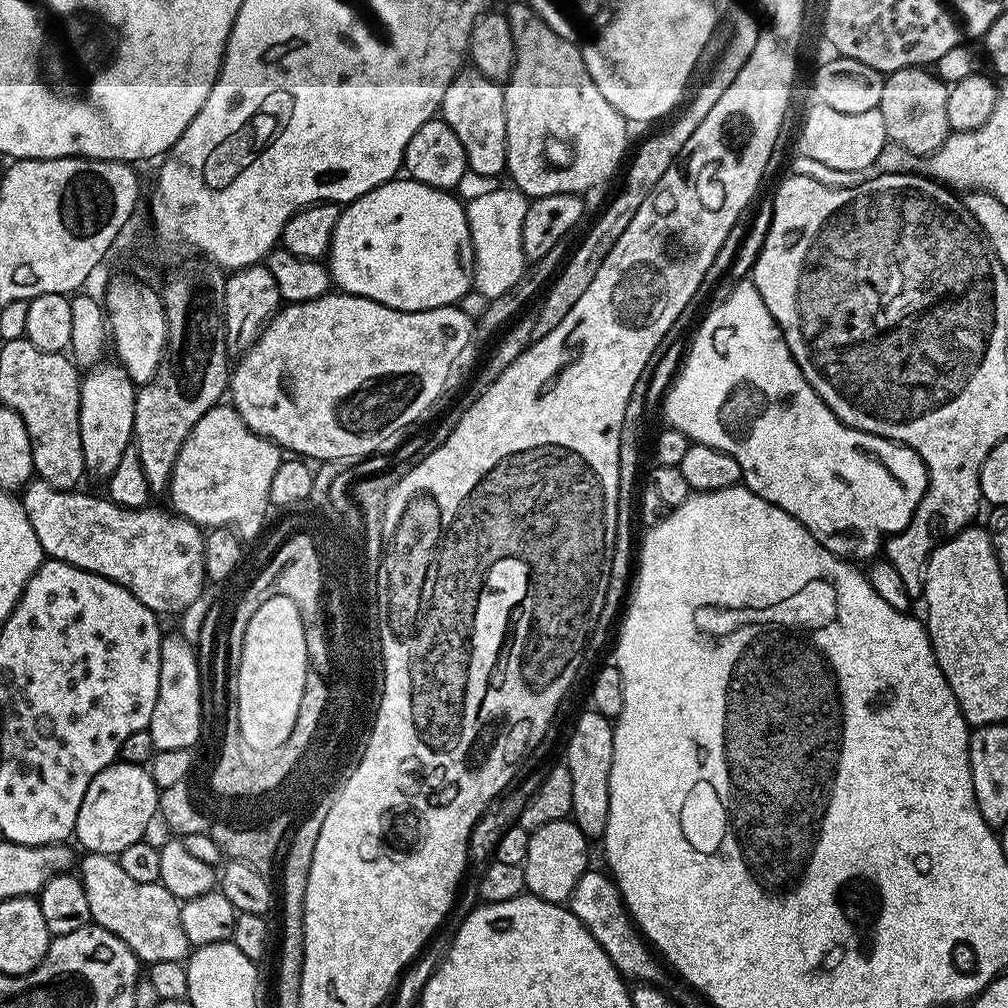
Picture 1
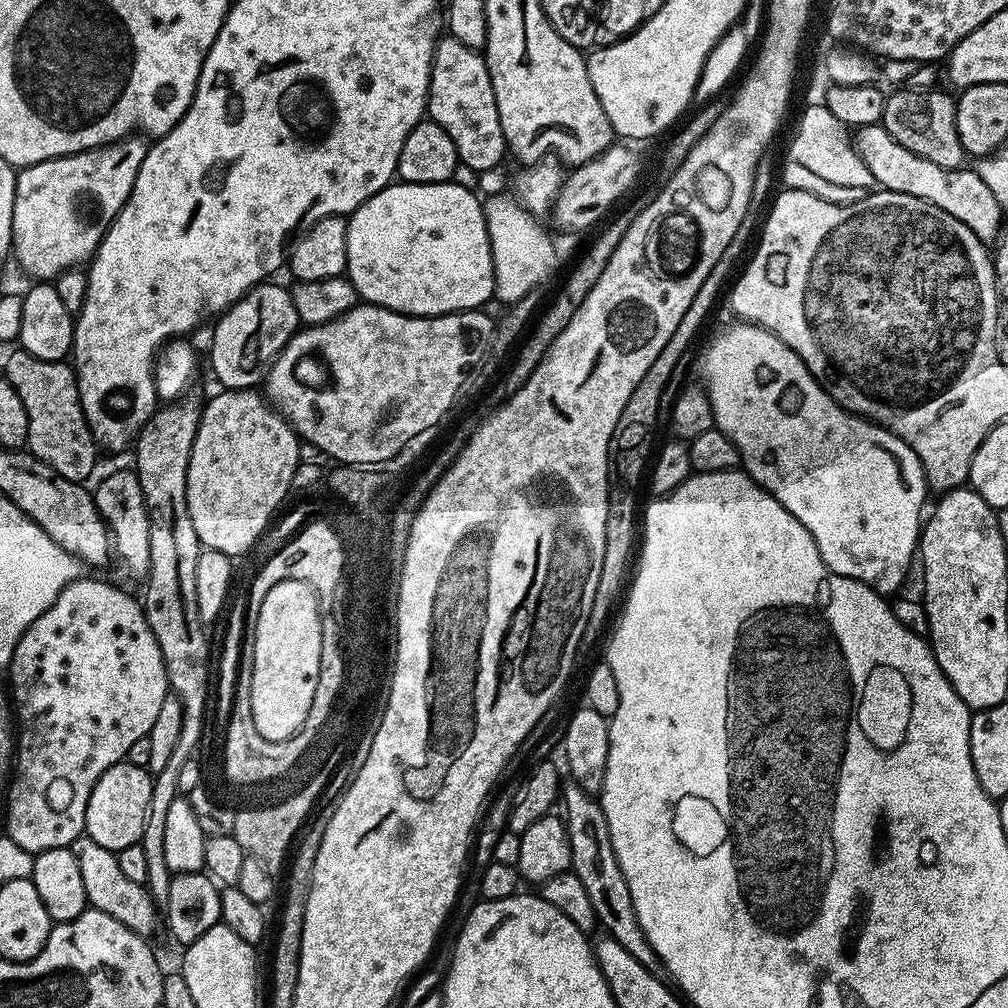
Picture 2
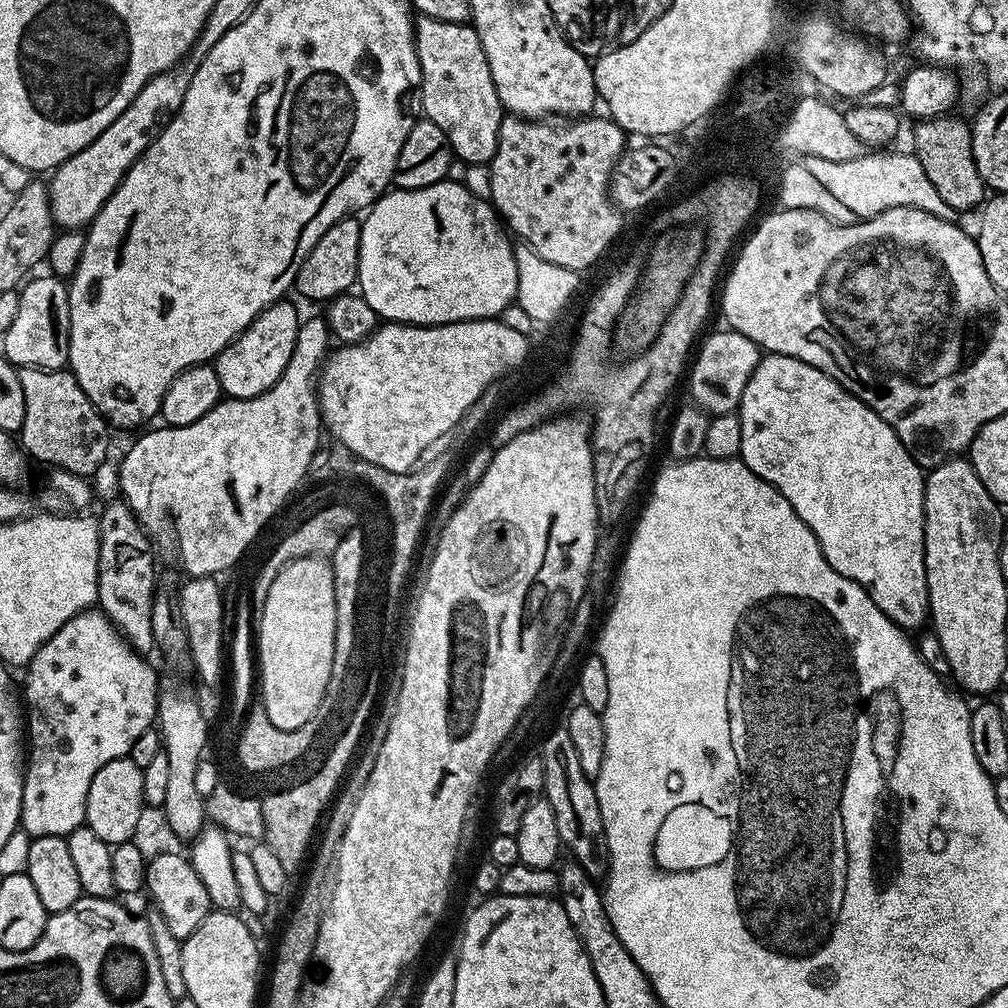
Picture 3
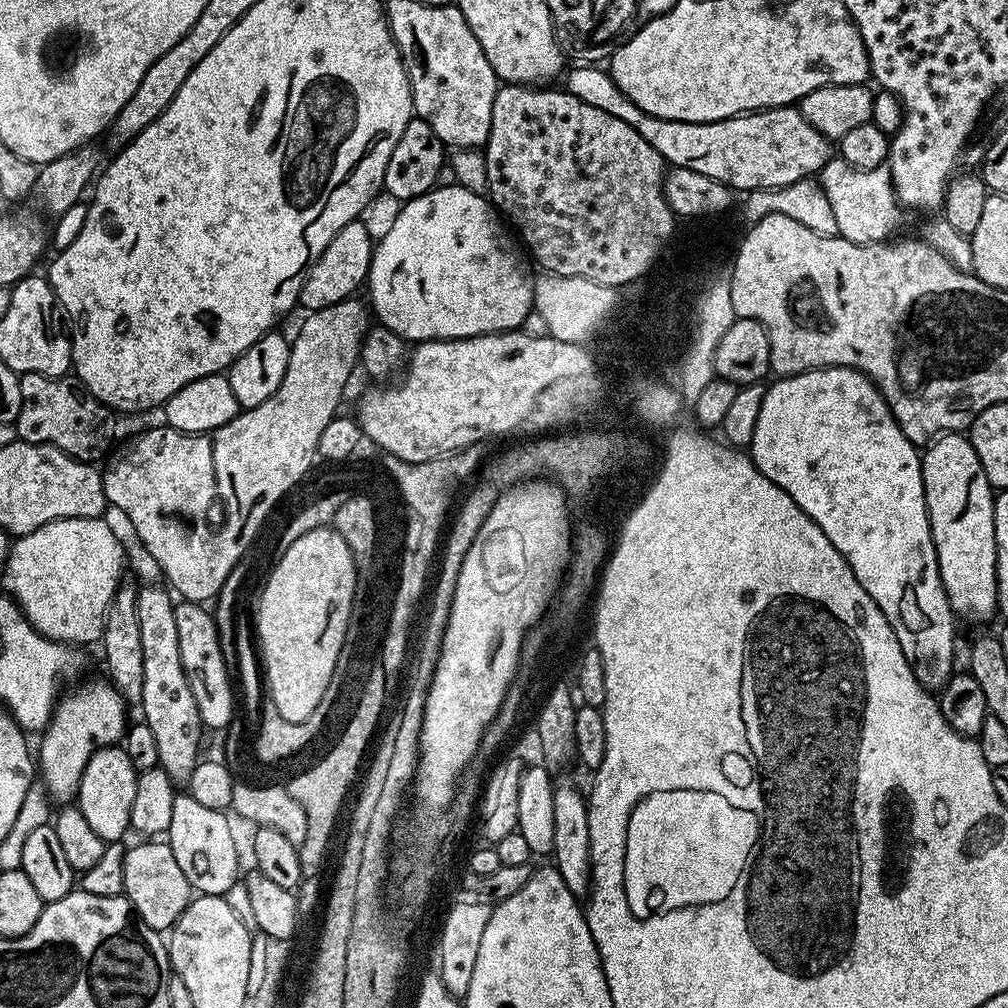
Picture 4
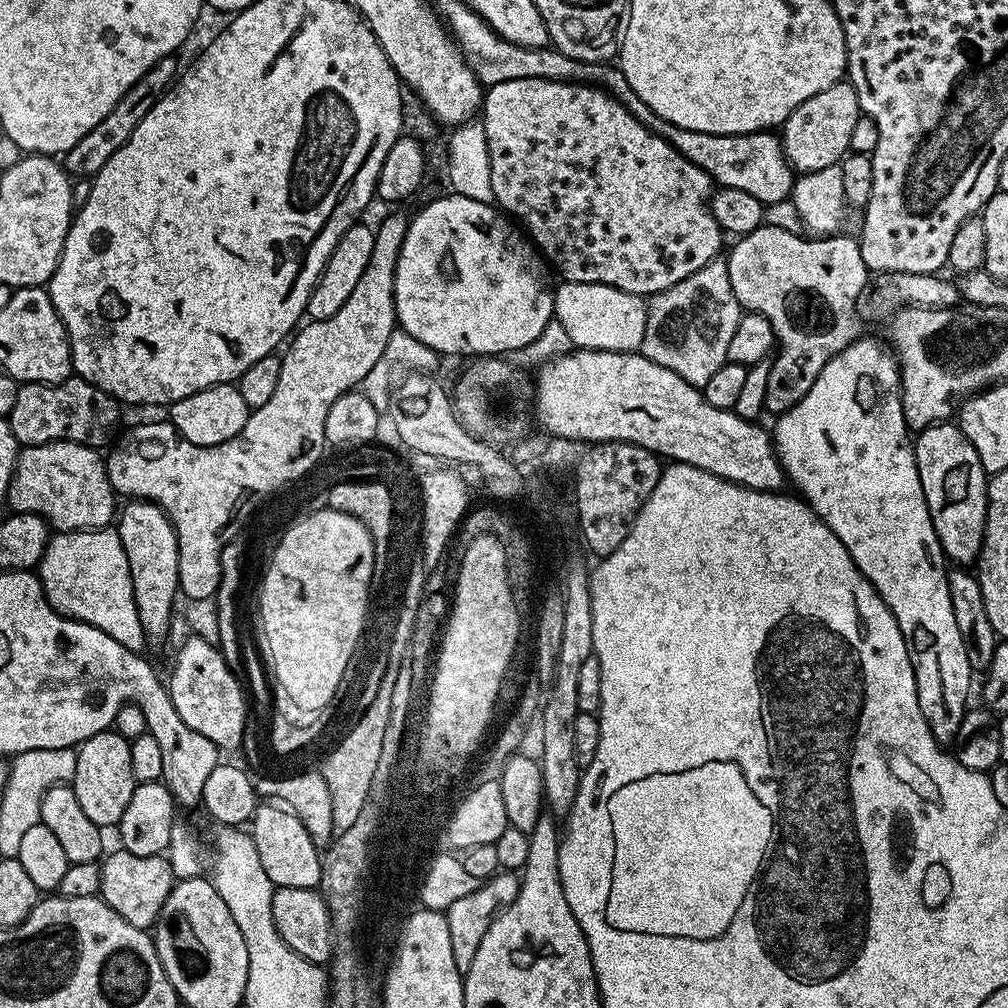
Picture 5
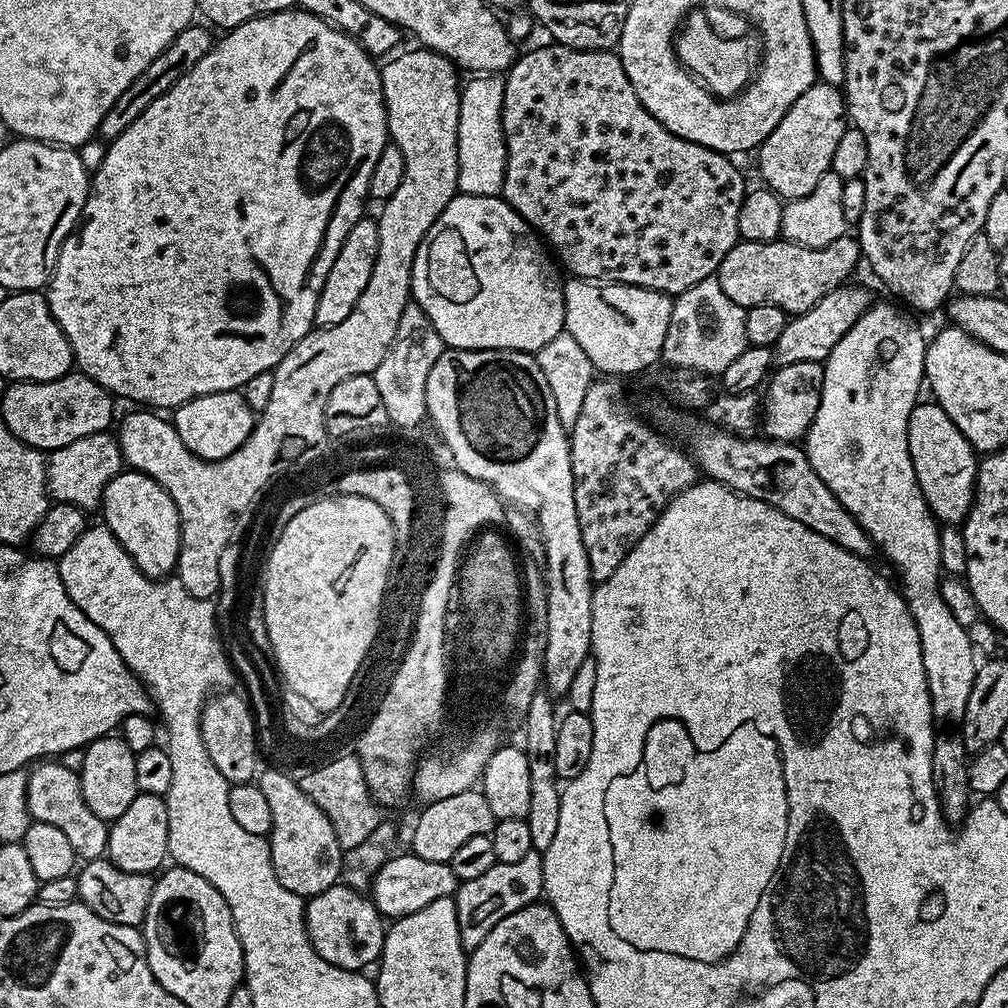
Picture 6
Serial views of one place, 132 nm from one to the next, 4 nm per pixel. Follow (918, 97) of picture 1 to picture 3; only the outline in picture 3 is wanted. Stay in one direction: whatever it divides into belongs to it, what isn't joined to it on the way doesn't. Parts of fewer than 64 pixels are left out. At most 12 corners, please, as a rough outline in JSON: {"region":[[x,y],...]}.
{"region":[[945,114],[912,132],[919,171],[958,214],[986,185],[972,130]]}

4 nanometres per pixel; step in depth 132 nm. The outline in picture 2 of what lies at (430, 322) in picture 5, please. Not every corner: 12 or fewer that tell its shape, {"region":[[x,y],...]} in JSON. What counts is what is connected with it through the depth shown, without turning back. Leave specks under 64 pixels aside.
{"region":[[393,182],[347,217],[346,276],[405,316],[480,310],[481,197]]}

